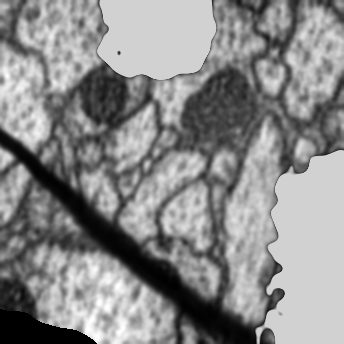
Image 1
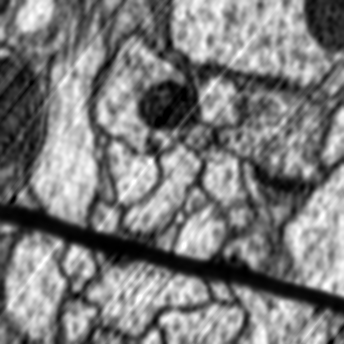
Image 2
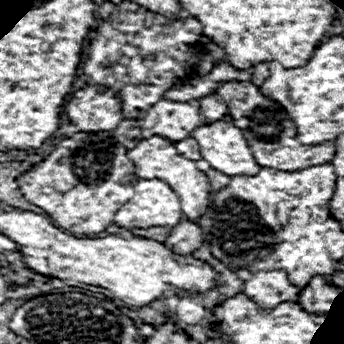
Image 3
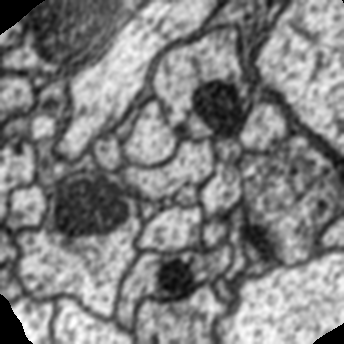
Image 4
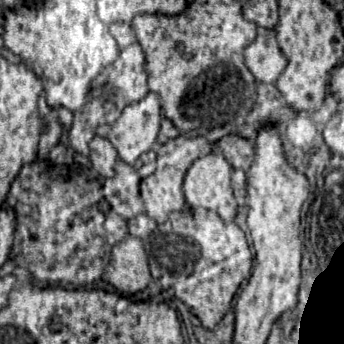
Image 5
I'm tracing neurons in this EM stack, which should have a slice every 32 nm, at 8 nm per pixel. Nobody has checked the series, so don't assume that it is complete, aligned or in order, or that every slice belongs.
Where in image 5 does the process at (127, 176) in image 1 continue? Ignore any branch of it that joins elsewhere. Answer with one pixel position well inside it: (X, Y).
(145, 163)

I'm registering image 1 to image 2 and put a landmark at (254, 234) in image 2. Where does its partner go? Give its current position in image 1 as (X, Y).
(77, 135)

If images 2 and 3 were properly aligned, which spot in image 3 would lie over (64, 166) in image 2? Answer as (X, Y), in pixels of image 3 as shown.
(132, 271)

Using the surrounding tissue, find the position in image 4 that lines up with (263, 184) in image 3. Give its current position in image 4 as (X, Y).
(122, 249)

